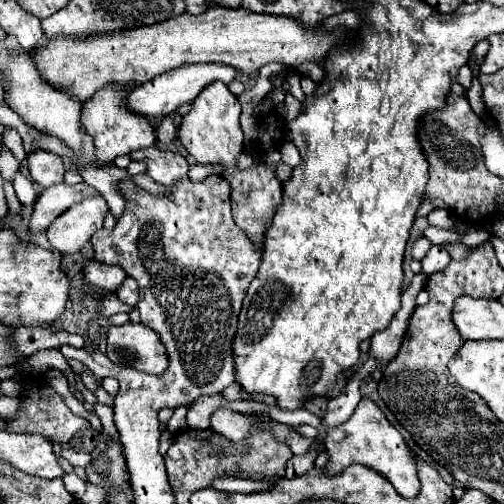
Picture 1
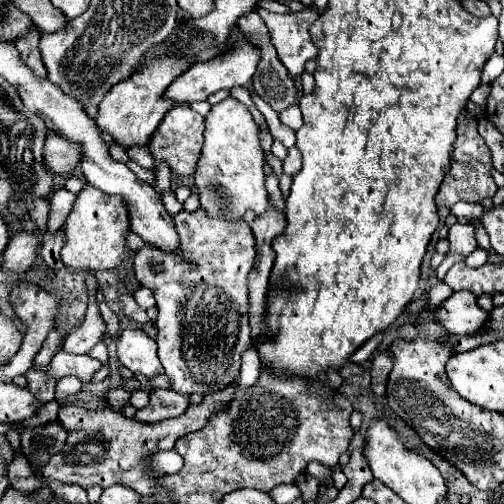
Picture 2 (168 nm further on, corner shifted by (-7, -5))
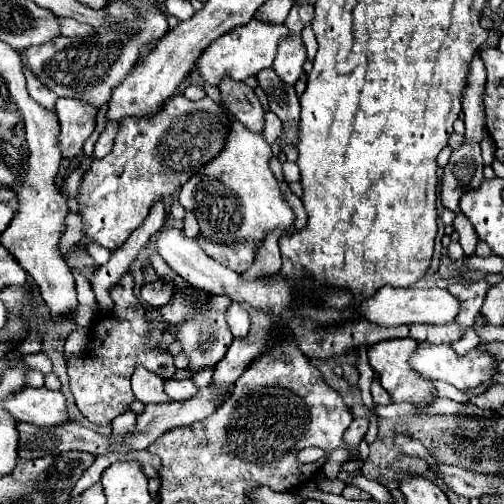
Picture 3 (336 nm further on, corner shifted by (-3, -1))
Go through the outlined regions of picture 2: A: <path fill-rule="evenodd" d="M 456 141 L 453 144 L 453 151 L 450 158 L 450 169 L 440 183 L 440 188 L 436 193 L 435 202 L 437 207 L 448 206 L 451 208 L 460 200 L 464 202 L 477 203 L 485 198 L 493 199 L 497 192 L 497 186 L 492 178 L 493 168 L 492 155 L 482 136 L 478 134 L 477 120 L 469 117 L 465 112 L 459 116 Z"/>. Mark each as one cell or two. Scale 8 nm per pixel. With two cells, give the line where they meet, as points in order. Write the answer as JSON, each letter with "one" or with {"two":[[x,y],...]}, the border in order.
{"A":"one"}

